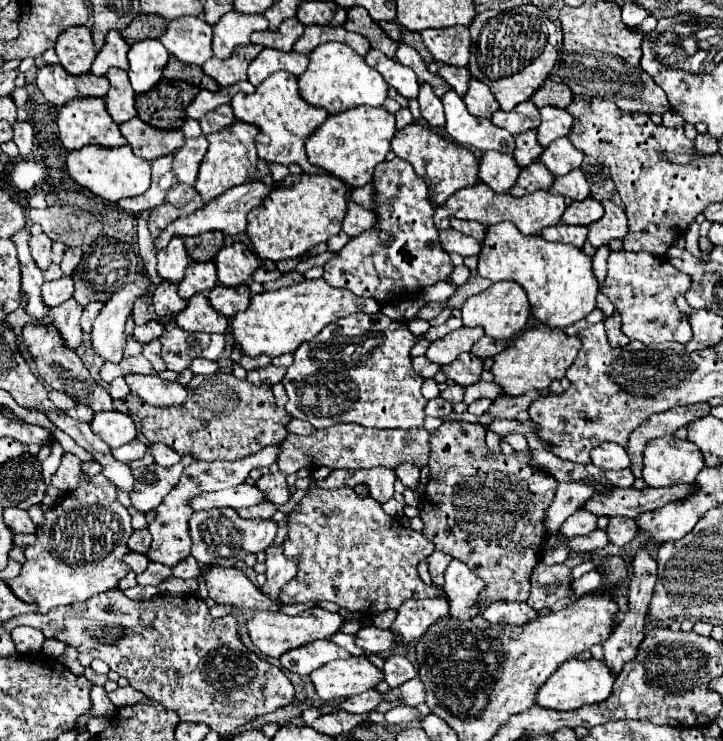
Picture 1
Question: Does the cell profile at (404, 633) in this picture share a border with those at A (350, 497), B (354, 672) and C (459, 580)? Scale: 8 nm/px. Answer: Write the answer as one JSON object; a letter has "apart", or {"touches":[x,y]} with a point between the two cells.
{"A":{"touches":[419,598]},"B":"apart","C":{"touches":[449,603]}}

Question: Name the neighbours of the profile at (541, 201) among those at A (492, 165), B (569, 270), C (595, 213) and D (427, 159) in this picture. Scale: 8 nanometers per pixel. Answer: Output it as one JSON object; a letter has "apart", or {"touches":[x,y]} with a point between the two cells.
{"A":{"touches":[493,189]},"B":{"touches":[514,225]},"C":{"touches":[562,214]},"D":{"touches":[457,191]}}

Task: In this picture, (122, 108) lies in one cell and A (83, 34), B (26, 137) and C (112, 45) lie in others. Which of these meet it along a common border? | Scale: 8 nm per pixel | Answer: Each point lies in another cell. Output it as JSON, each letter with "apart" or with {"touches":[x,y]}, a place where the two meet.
{"A":"apart","B":"apart","C":{"touches":[116,67]}}

